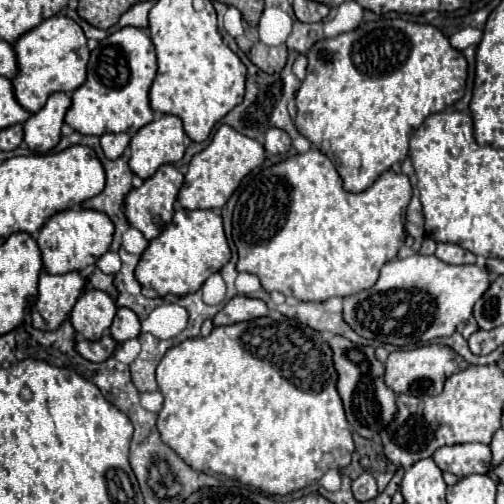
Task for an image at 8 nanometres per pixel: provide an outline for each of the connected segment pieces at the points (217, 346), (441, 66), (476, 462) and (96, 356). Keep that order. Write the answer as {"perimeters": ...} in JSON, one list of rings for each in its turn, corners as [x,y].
{"perimeters":[[[[272,316],[266,318],[254,318],[248,322],[238,322],[230,326],[216,326],[208,336],[188,338],[182,344],[170,348],[164,358],[160,360],[156,368],[156,381],[160,386],[160,392],[164,396],[164,406],[158,412],[156,428],[160,432],[160,438],[164,444],[168,444],[192,470],[204,472],[204,474],[222,474],[232,480],[238,480],[242,484],[248,484],[252,488],[258,488],[264,494],[290,494],[294,490],[306,488],[308,484],[320,480],[328,470],[344,468],[350,464],[352,452],[354,452],[354,440],[350,426],[344,416],[342,400],[336,392],[336,370],[332,364],[332,350],[326,342],[326,336],[318,330],[312,330],[310,326],[298,322],[296,318],[276,320]]],[[[384,18],[384,20],[374,20],[374,22],[364,22],[360,24],[356,30],[346,32],[346,34],[338,34],[330,40],[320,40],[316,42],[310,52],[308,52],[308,74],[302,80],[300,90],[296,92],[296,118],[294,124],[298,128],[298,132],[302,136],[306,136],[314,148],[318,148],[322,154],[326,154],[332,164],[336,166],[342,182],[344,182],[344,190],[348,192],[362,192],[366,188],[370,188],[374,184],[374,180],[386,172],[392,164],[396,162],[404,162],[404,158],[408,156],[408,140],[412,136],[412,132],[424,122],[426,116],[442,112],[446,106],[452,106],[454,102],[458,102],[464,94],[464,84],[466,84],[466,58],[462,56],[460,50],[452,48],[448,38],[434,26],[430,24],[414,24],[402,18]]],[[[454,444],[438,448],[432,458],[440,470],[456,476],[468,476],[474,472],[486,474],[492,454],[486,444]]],[[[106,332],[106,334],[102,334],[100,340],[94,340],[94,342],[90,342],[90,340],[78,340],[76,342],[76,350],[78,350],[78,354],[82,354],[90,362],[104,362],[104,360],[108,360],[114,354],[116,342]]]]}

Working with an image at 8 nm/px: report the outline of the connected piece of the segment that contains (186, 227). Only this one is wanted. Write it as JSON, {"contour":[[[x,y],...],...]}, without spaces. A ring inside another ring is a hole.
{"contour":[[[176,210],[172,222],[160,232],[158,238],[150,240],[148,248],[134,270],[136,280],[142,288],[154,290],[158,296],[194,294],[210,274],[220,272],[228,264],[232,252],[224,236],[222,218],[218,210]]]}

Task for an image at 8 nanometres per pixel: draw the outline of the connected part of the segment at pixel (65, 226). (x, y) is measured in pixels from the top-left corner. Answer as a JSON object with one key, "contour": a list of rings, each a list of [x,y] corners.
{"contour":[[[62,210],[48,218],[48,222],[38,232],[38,248],[42,254],[44,270],[50,274],[66,274],[72,270],[82,270],[108,252],[114,234],[114,224],[106,214],[98,214],[96,210]]]}

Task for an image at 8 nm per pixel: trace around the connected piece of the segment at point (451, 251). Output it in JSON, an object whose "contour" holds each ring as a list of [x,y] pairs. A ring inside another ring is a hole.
{"contour":[[[438,244],[434,256],[446,264],[476,264],[476,256],[458,244]]]}

